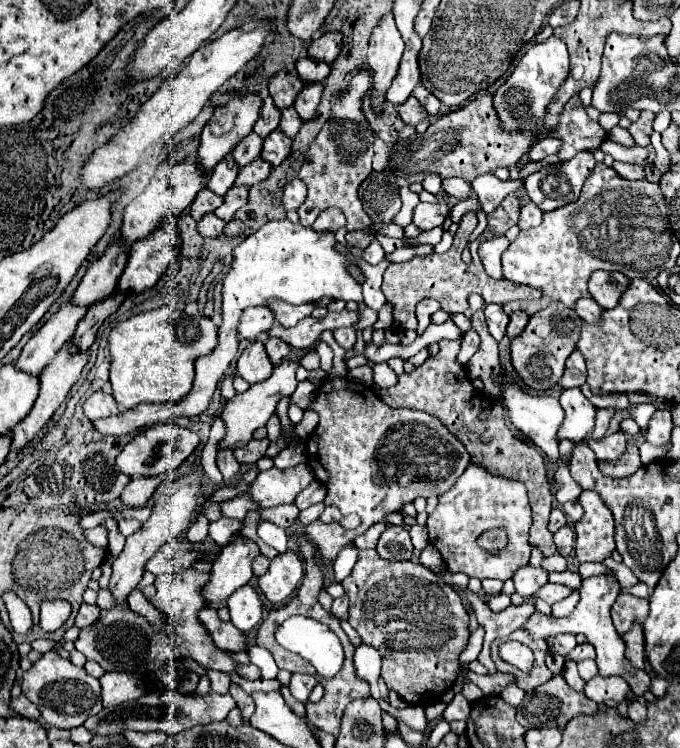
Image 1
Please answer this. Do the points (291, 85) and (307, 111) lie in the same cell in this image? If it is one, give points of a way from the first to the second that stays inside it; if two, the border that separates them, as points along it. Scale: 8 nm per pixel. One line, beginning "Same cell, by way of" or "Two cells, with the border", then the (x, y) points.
Two cells, with the border (293, 106), (295, 100), (297, 99), (297, 96), (299, 95), (299, 92), (301, 92), (301, 90), (304, 88), (304, 83)

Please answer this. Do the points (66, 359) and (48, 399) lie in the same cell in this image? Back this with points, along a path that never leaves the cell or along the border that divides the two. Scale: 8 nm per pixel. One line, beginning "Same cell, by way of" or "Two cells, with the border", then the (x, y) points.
Same cell, by way of (58, 378)

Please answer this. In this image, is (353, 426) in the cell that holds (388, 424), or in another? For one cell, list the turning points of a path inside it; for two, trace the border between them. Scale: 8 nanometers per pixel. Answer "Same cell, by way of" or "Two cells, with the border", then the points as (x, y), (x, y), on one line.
Same cell, by way of (368, 436)

